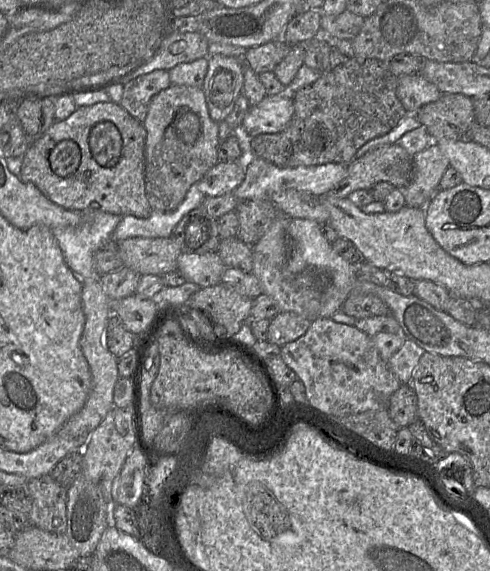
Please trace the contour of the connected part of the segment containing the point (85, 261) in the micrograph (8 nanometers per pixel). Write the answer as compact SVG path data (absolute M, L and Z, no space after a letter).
M84 211L85 221L76 227L58 227L51 229L62 251L68 268L82 281L99 280L99 275L93 264L94 254L108 241L113 239L113 233L122 216L101 211Z

